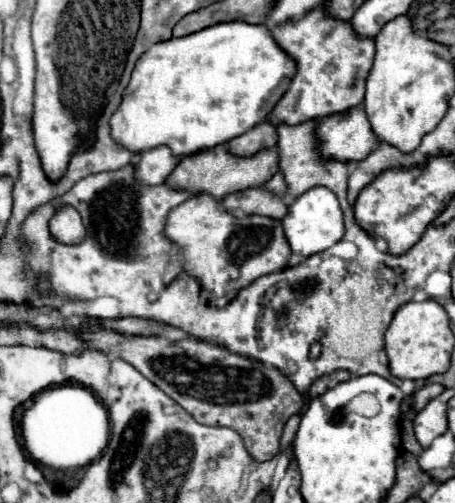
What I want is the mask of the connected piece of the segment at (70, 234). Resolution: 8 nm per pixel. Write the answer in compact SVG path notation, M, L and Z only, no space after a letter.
M64 206L62 210L58 210L58 214L50 220L50 232L56 240L60 240L64 244L82 242L86 236L80 214L70 206Z

